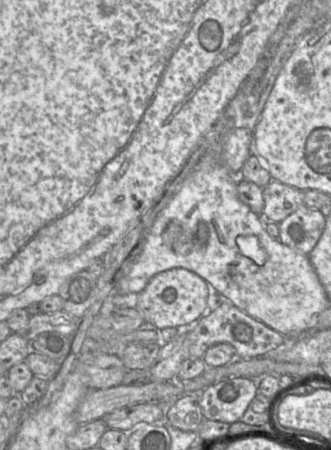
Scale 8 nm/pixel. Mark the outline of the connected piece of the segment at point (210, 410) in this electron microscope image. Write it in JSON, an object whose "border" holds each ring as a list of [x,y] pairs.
{"border":[[[231,378],[208,386],[199,394],[204,419],[228,424],[240,421],[258,394],[258,380]]]}

